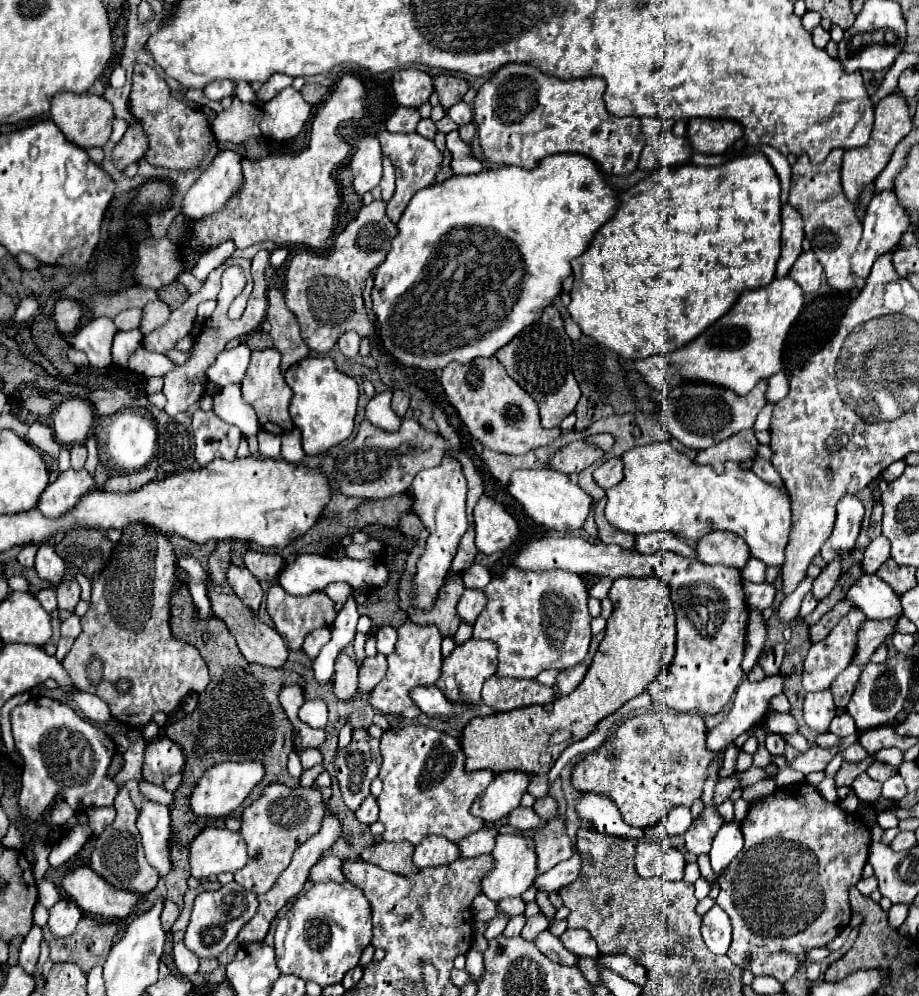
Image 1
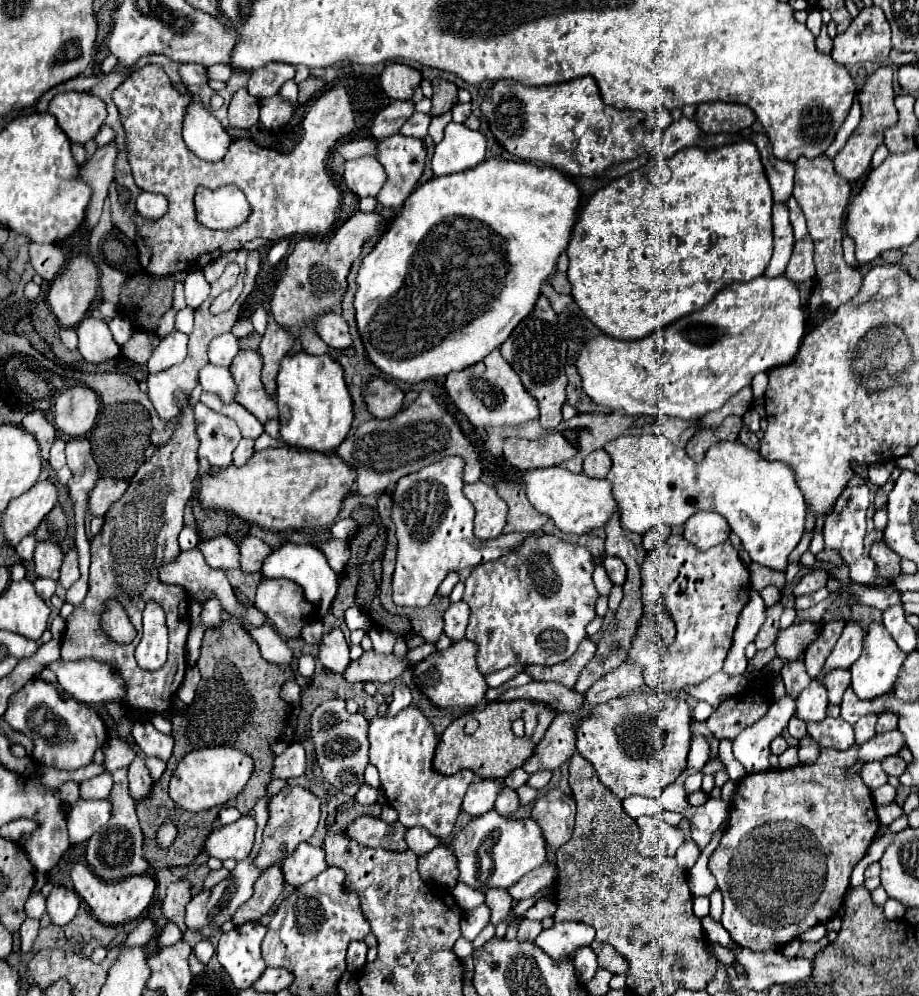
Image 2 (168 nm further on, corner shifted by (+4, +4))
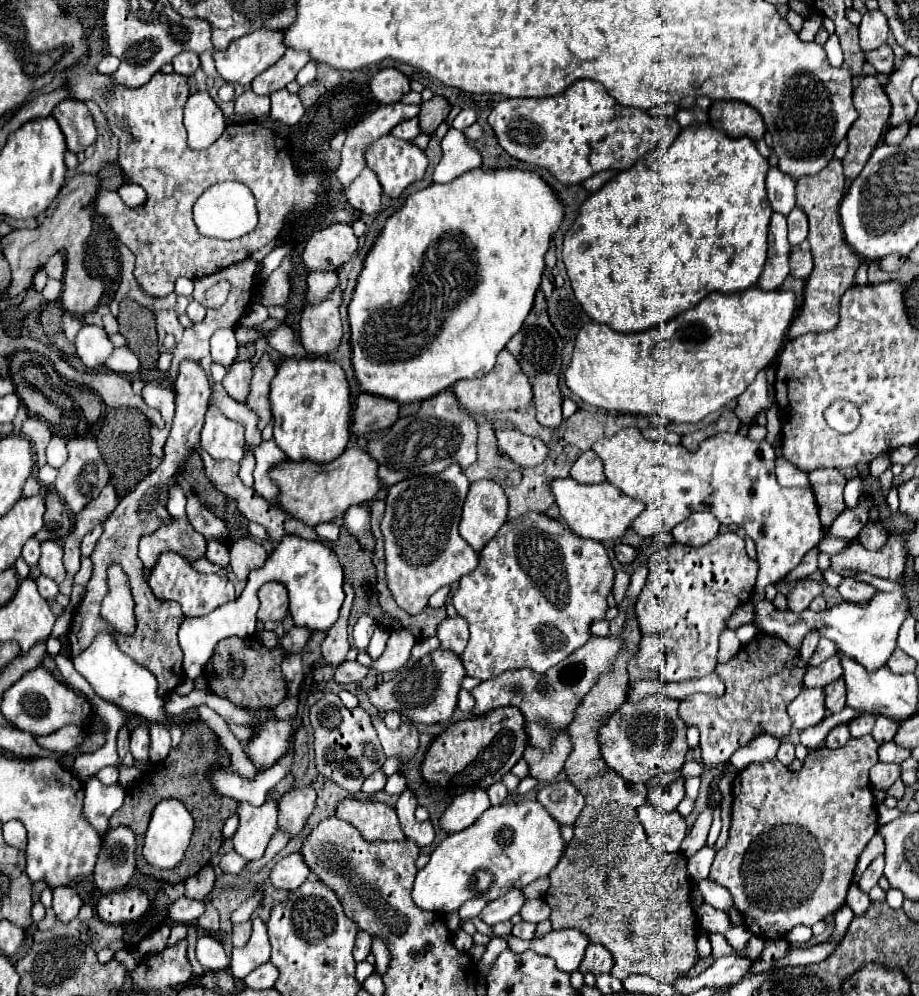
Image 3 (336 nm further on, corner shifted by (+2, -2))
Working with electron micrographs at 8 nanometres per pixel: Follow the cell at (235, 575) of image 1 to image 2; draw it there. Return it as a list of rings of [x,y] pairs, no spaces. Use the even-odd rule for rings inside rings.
[[[228,534],[216,536],[212,540],[198,540],[198,548],[212,568],[240,568],[238,546]]]

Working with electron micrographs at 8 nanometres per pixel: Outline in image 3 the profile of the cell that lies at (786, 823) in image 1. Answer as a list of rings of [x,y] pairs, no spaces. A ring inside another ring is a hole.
[[[866,736],[866,738],[852,738],[846,746],[836,748],[836,750],[830,750],[826,746],[810,750],[806,760],[804,760],[802,770],[798,770],[798,772],[790,772],[786,766],[782,766],[778,760],[774,760],[774,762],[766,762],[762,766],[748,766],[746,770],[736,774],[736,778],[732,782],[734,784],[734,788],[732,788],[734,800],[732,800],[730,836],[728,836],[726,846],[716,852],[716,858],[712,862],[708,878],[718,882],[718,884],[722,884],[732,894],[734,906],[744,918],[744,926],[754,936],[766,936],[766,932],[768,932],[768,940],[776,940],[776,938],[786,936],[794,926],[798,926],[798,924],[814,926],[824,916],[834,914],[836,910],[840,910],[844,906],[846,892],[848,892],[848,888],[850,888],[850,884],[854,880],[854,868],[856,868],[858,856],[860,856],[860,852],[866,848],[866,844],[870,842],[870,838],[878,830],[878,810],[876,810],[878,804],[876,804],[874,792],[872,792],[872,786],[870,786],[870,780],[868,780],[868,772],[870,772],[870,768],[876,762],[878,762],[878,742],[874,742],[872,736]]]

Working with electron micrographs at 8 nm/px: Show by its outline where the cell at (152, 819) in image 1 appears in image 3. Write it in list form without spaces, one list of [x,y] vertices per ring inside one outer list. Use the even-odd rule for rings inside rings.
[[[136,726],[132,730],[132,738],[130,738],[130,752],[132,752],[136,764],[148,762],[148,758],[150,758],[148,756],[148,744],[150,744],[148,728],[146,726]]]

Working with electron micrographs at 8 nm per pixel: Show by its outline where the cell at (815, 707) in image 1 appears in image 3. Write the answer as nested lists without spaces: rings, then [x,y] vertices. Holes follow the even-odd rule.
[[[804,688],[798,698],[788,706],[788,716],[796,730],[816,726],[824,720],[826,704],[822,688]]]

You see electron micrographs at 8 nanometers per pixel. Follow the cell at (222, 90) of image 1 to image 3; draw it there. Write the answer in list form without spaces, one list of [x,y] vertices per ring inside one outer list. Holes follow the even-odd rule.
[[[182,54],[182,56],[174,58],[172,66],[174,66],[176,74],[180,74],[184,78],[192,78],[200,66],[200,60],[196,54]]]

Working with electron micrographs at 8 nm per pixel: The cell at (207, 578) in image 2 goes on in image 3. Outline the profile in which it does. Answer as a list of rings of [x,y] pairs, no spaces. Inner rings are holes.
[[[172,520],[172,524],[162,526],[158,534],[150,538],[142,538],[140,560],[144,562],[146,572],[152,572],[158,558],[170,550],[192,564],[194,560],[206,558],[206,540],[198,532],[194,532],[188,520],[186,522]]]

